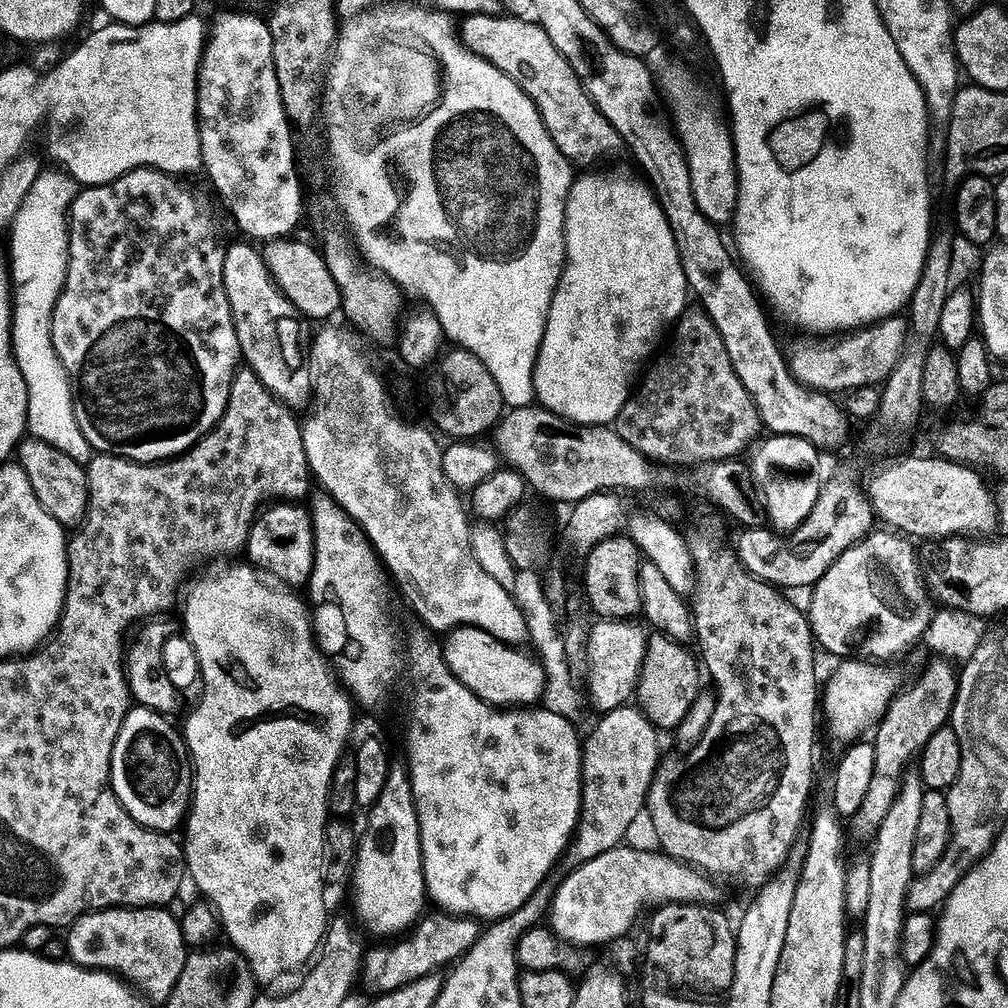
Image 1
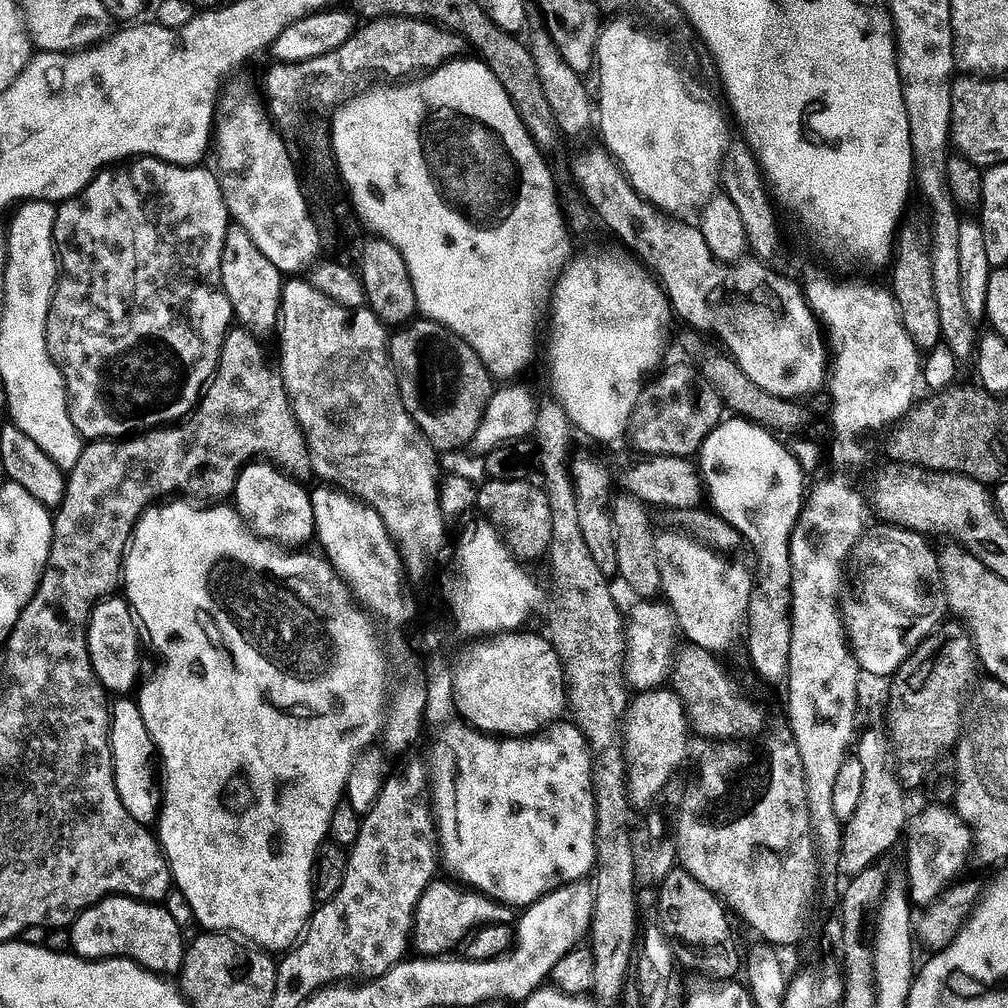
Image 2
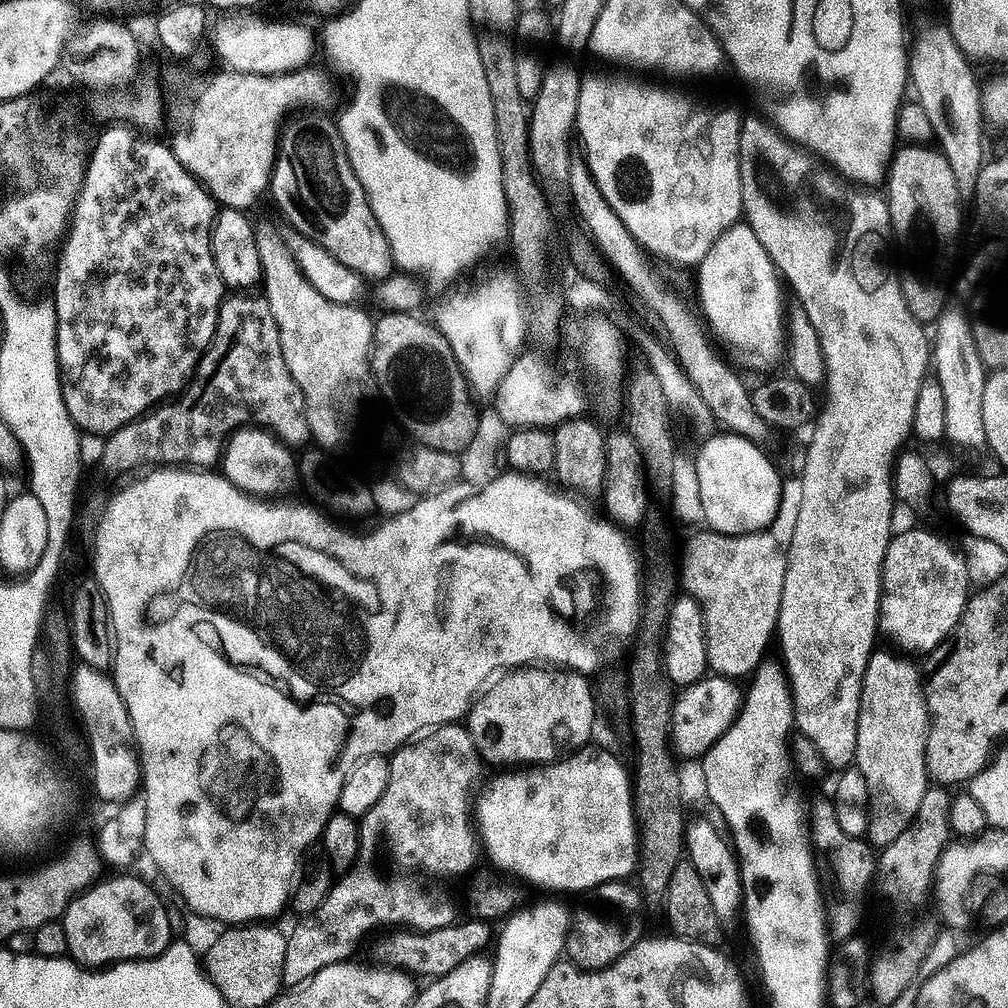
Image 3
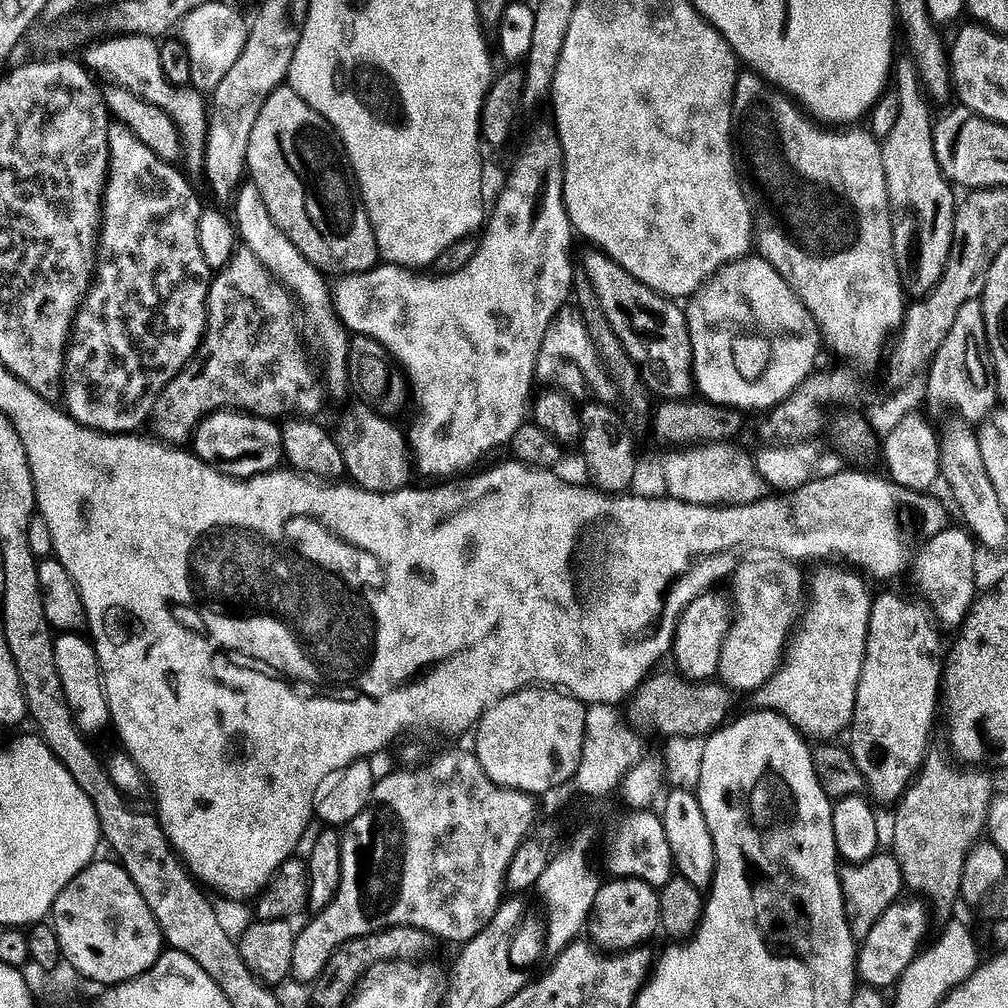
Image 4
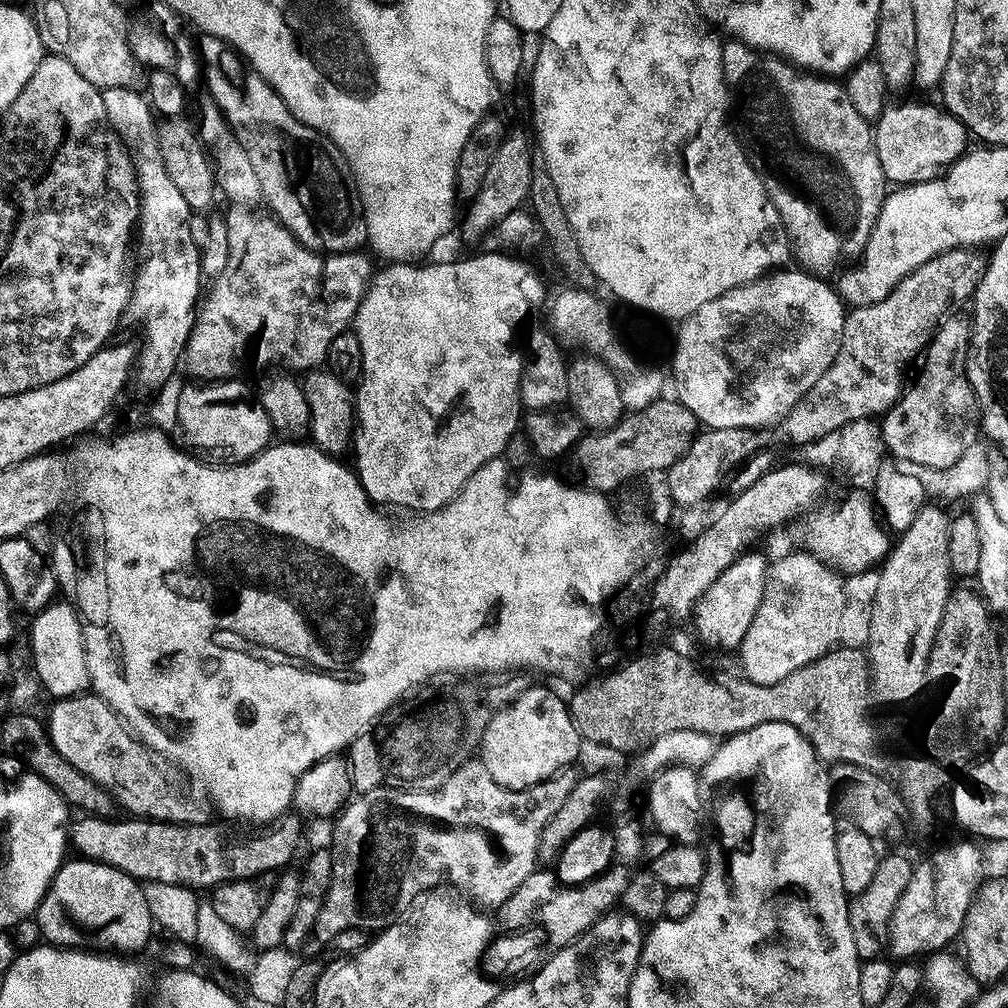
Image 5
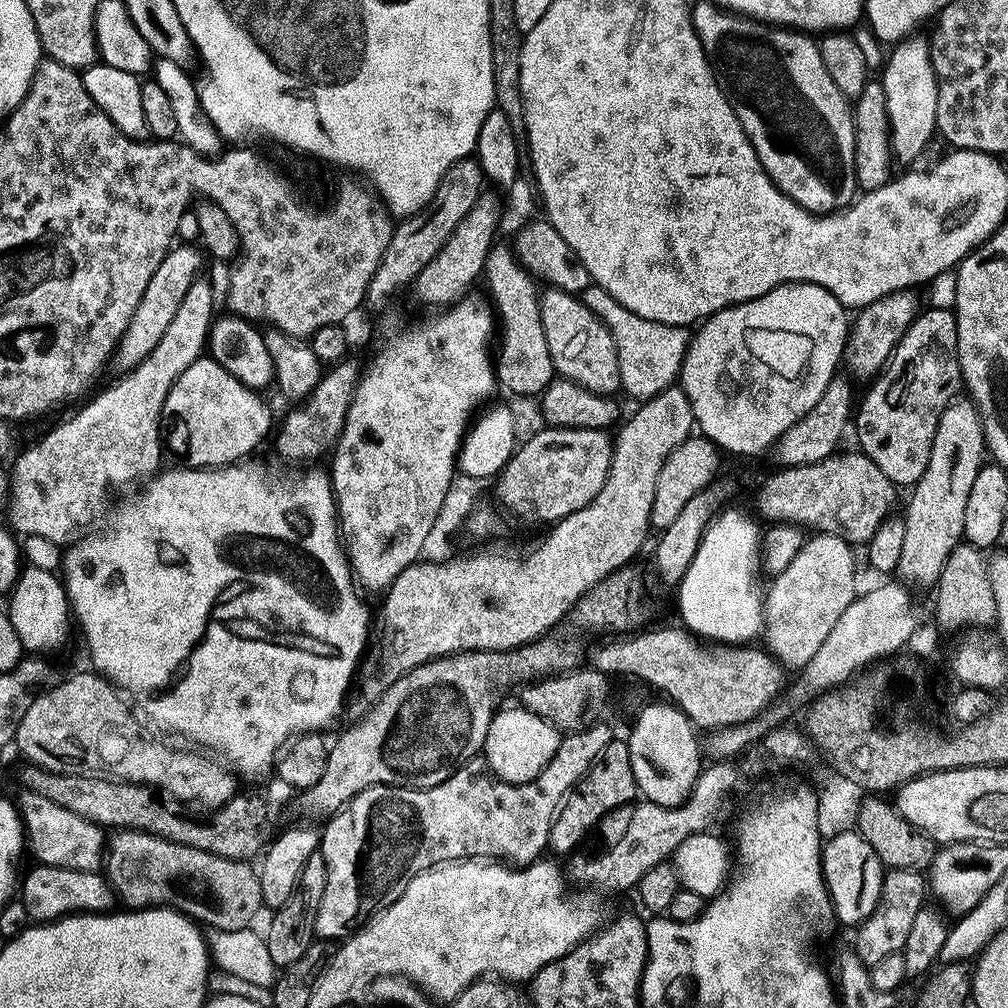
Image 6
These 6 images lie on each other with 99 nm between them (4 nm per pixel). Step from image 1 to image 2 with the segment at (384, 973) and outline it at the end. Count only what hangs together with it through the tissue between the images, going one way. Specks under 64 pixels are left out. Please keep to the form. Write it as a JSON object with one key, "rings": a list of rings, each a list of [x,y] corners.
{"rings":[[[437,878],[422,894],[416,907],[416,916],[412,919],[410,944],[417,948],[424,958],[444,958],[451,948],[458,949],[473,933],[493,924],[515,925],[518,920],[517,909],[509,904],[500,904],[497,900],[483,896],[474,888],[469,888],[448,878]]]}

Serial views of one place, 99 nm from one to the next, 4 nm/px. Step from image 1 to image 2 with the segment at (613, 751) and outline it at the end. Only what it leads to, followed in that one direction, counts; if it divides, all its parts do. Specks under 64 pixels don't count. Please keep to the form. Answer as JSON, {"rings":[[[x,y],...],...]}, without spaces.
{"rings":[[[652,689],[633,697],[623,721],[622,743],[628,766],[628,797],[635,809],[646,808],[663,795],[688,756],[690,738],[687,709],[673,689]]]}

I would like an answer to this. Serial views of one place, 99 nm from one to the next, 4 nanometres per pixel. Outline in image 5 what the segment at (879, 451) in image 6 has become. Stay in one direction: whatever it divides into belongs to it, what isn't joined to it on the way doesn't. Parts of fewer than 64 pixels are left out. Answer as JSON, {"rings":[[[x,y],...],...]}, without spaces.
{"rings":[[[966,310],[955,311],[943,321],[925,353],[926,368],[921,370],[916,385],[913,388],[911,385],[902,399],[883,417],[884,447],[893,461],[905,460],[906,463],[917,464],[920,468],[926,468],[925,470],[944,470],[958,463],[975,443],[982,440],[981,407],[977,403],[975,390],[965,378],[973,319],[970,312],[968,314],[964,311]]]}

